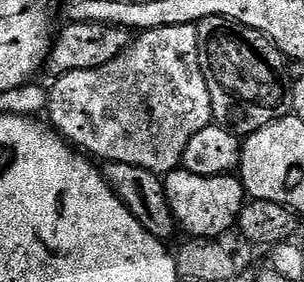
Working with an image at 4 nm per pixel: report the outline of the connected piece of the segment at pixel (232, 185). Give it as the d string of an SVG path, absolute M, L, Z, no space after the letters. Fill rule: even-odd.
M181 167L167 174L163 185L166 201L174 213L175 222L193 238L216 239L229 228L232 229L237 224L239 213L248 197L241 178L237 176L229 174L214 177L198 176Z

